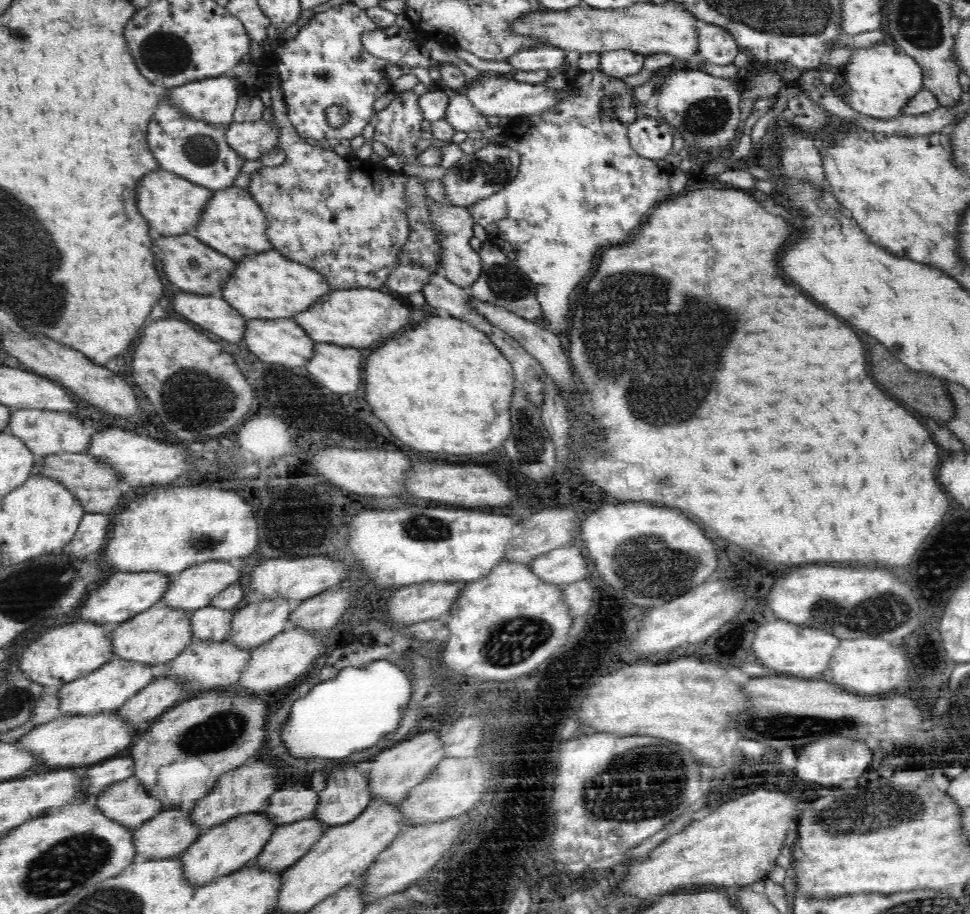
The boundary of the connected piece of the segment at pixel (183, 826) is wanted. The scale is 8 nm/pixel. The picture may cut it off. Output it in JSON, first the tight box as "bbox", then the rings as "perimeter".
{"bbox":[132,809,198,861],"perimeter":[[[180,809],[161,810],[154,818],[147,820],[143,826],[132,832],[134,858],[136,861],[159,861],[162,859],[179,858],[198,836],[198,831],[191,824],[190,817]]]}

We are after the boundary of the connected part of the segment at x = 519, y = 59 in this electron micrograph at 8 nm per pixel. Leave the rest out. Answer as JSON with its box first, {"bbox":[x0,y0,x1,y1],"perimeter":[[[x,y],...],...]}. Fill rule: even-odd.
{"bbox":[509,46,568,70],"perimeter":[[[559,46],[538,47],[532,51],[520,51],[509,60],[517,70],[554,70],[566,62],[568,50]]]}

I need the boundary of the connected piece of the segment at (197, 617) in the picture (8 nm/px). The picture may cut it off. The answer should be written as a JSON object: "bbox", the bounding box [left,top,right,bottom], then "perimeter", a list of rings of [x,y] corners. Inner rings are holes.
{"bbox":[190,607,234,642],"perimeter":[[[204,607],[190,614],[191,639],[204,642],[220,642],[226,638],[234,612]]]}

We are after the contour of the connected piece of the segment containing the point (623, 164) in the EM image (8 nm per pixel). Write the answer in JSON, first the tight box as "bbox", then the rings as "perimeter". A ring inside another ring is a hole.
{"bbox":[470,70,672,335],"perimeter":[[[599,70],[585,71],[578,80],[569,80],[569,85],[573,85],[573,88],[577,88],[577,94],[572,99],[566,99],[564,103],[560,103],[557,107],[551,108],[546,111],[542,116],[520,116],[520,118],[510,118],[511,122],[501,128],[501,132],[507,137],[506,143],[510,148],[517,150],[521,156],[521,163],[519,166],[518,176],[510,183],[506,185],[506,188],[502,189],[502,192],[490,198],[486,198],[472,204],[470,212],[473,212],[474,217],[478,219],[478,224],[482,225],[487,232],[487,239],[491,243],[495,243],[501,252],[510,259],[511,263],[516,264],[522,268],[524,272],[530,277],[530,280],[534,284],[538,285],[538,300],[541,301],[541,305],[545,314],[545,318],[548,320],[546,326],[548,331],[554,332],[556,335],[570,334],[572,330],[572,312],[573,312],[573,296],[576,295],[578,290],[578,284],[584,284],[588,278],[590,278],[590,272],[592,268],[596,268],[596,262],[600,262],[600,254],[594,254],[594,252],[602,252],[604,248],[612,248],[612,246],[620,246],[622,242],[628,242],[630,236],[634,234],[634,230],[642,224],[642,220],[646,218],[646,214],[650,214],[650,210],[660,202],[660,200],[666,200],[672,192],[670,192],[670,172],[668,168],[664,166],[662,168],[662,160],[652,160],[640,156],[631,145],[631,140],[628,136],[628,129],[631,124],[634,124],[640,116],[636,114],[636,105],[632,102],[633,87],[629,87],[620,81],[619,78],[610,77],[609,75],[602,74]],[[608,98],[611,100],[611,110],[605,112],[601,100]]]}

